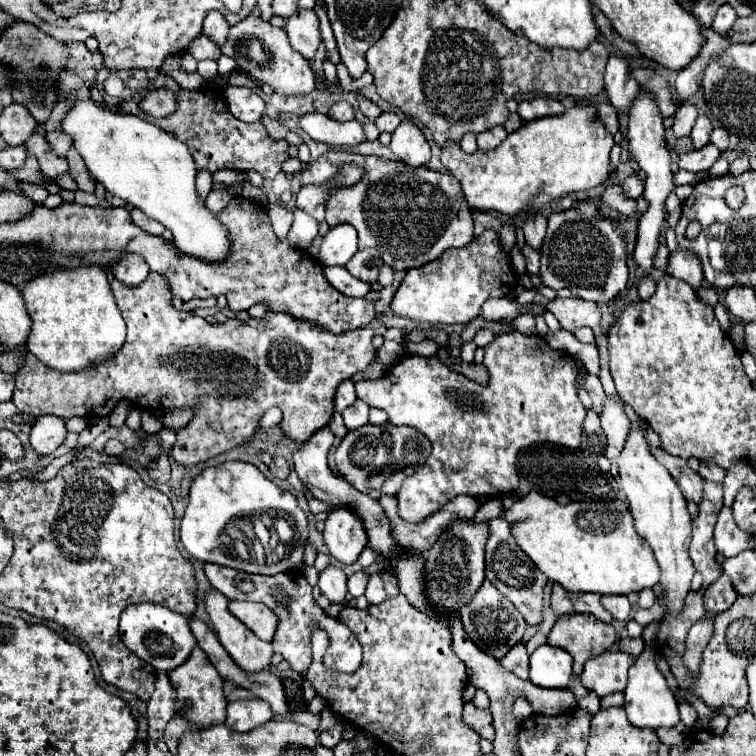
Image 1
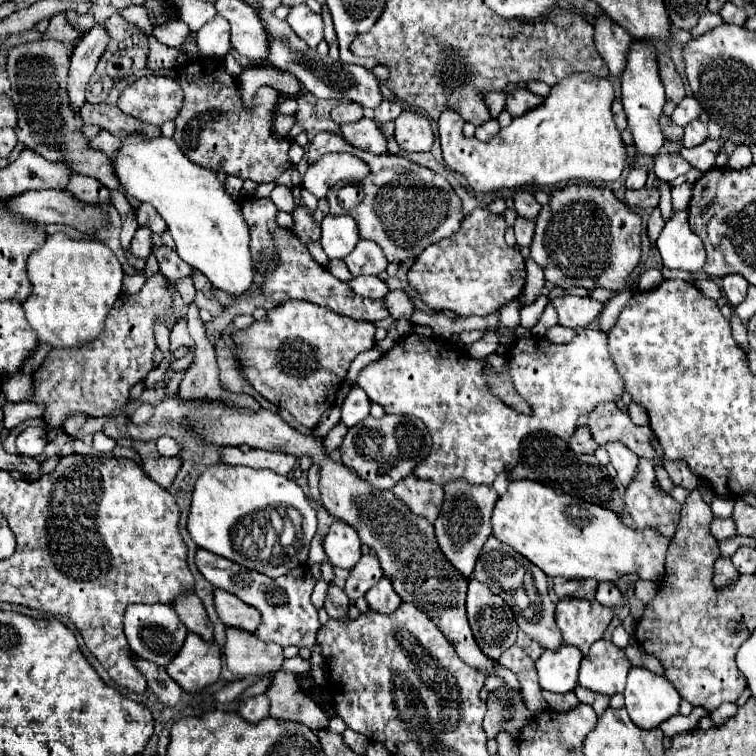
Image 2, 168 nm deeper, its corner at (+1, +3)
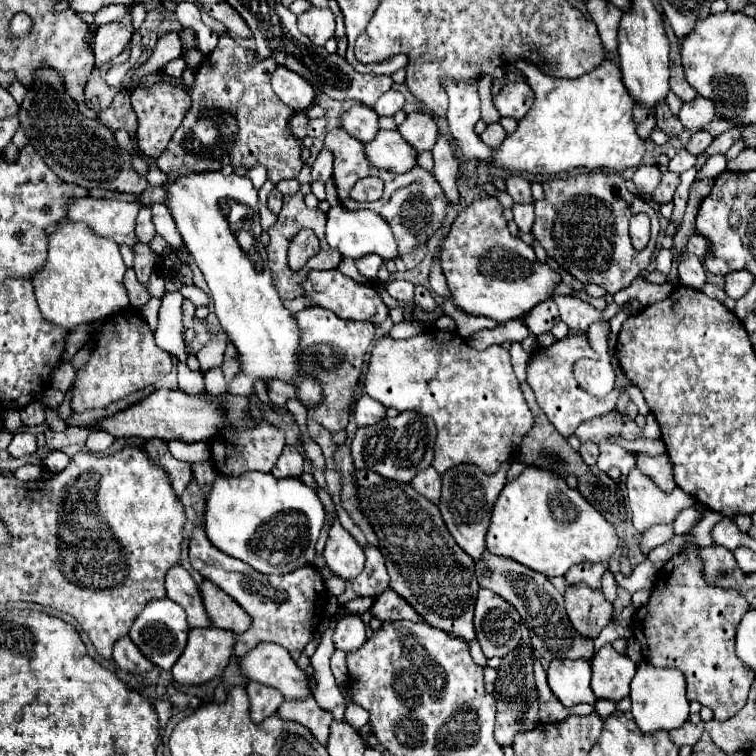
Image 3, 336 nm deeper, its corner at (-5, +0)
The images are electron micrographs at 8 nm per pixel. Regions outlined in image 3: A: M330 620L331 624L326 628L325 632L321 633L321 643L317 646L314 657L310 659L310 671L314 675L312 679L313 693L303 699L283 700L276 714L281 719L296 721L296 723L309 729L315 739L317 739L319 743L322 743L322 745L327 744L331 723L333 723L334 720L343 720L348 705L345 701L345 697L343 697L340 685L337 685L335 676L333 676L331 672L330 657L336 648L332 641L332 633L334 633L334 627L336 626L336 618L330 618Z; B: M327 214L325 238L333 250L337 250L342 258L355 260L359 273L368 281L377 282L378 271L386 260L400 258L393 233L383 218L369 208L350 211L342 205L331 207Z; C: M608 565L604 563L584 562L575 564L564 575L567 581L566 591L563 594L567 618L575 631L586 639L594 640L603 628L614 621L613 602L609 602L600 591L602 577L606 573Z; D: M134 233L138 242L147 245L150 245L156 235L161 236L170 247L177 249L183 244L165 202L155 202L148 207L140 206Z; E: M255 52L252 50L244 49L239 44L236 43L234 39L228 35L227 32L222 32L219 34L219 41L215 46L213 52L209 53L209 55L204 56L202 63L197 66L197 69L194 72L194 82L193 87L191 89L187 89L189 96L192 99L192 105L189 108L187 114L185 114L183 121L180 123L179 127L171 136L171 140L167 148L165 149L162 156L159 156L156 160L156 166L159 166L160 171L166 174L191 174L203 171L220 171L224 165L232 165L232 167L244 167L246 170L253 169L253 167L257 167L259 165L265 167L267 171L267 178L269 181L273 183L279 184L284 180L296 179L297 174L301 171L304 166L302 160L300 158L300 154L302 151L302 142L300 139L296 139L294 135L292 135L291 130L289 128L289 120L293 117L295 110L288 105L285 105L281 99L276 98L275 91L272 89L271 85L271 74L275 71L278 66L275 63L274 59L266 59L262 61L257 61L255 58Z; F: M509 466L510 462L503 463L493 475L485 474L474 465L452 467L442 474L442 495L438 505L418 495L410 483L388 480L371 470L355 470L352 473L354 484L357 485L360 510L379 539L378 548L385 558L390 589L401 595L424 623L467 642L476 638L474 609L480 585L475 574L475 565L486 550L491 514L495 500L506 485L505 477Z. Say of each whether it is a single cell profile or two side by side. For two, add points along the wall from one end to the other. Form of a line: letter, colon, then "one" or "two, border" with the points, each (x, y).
A: two, border (313, 693), (314, 700), (327, 710), (334, 719)
B: two, border (386, 259), (380, 254), (371, 252), (355, 260)
C: two, border (568, 586), (583, 582), (591, 588), (599, 590)
D: two, border (150, 206), (151, 220), (157, 234)
E: one
F: two, border (438, 505), (441, 520), (448, 533), (458, 546), (475, 562)

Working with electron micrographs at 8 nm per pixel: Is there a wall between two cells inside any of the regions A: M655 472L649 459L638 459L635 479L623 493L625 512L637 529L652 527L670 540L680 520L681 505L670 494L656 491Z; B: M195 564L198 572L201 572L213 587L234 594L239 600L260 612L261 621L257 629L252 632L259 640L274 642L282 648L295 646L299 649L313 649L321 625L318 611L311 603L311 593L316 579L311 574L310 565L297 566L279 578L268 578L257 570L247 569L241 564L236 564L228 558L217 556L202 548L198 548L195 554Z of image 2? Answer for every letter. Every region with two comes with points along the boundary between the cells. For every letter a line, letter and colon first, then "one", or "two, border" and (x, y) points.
A: one
B: one

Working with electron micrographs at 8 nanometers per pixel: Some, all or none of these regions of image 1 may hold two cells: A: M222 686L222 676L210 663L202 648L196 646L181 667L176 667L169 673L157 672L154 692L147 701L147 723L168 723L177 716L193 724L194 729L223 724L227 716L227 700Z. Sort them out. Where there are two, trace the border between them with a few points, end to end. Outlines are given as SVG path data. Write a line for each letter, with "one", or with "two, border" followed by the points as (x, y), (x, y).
A: two, border (167, 673), (174, 692), (173, 705), (175, 715)

